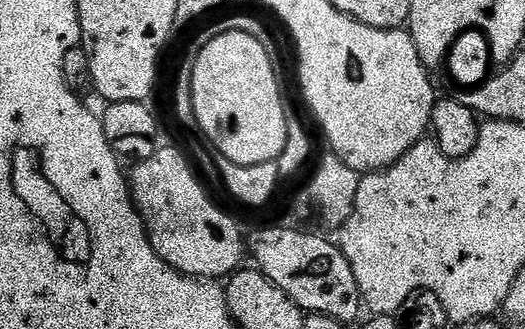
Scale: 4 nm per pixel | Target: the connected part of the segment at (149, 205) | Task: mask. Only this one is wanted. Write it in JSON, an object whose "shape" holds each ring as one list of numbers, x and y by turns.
{"shape":[[159,146,152,157,135,167,138,168,134,176,131,174,128,179,132,202,138,208,151,245,169,267,203,281,222,281,243,266,248,243,244,235,242,239,237,221,206,196,189,161,176,148]]}

